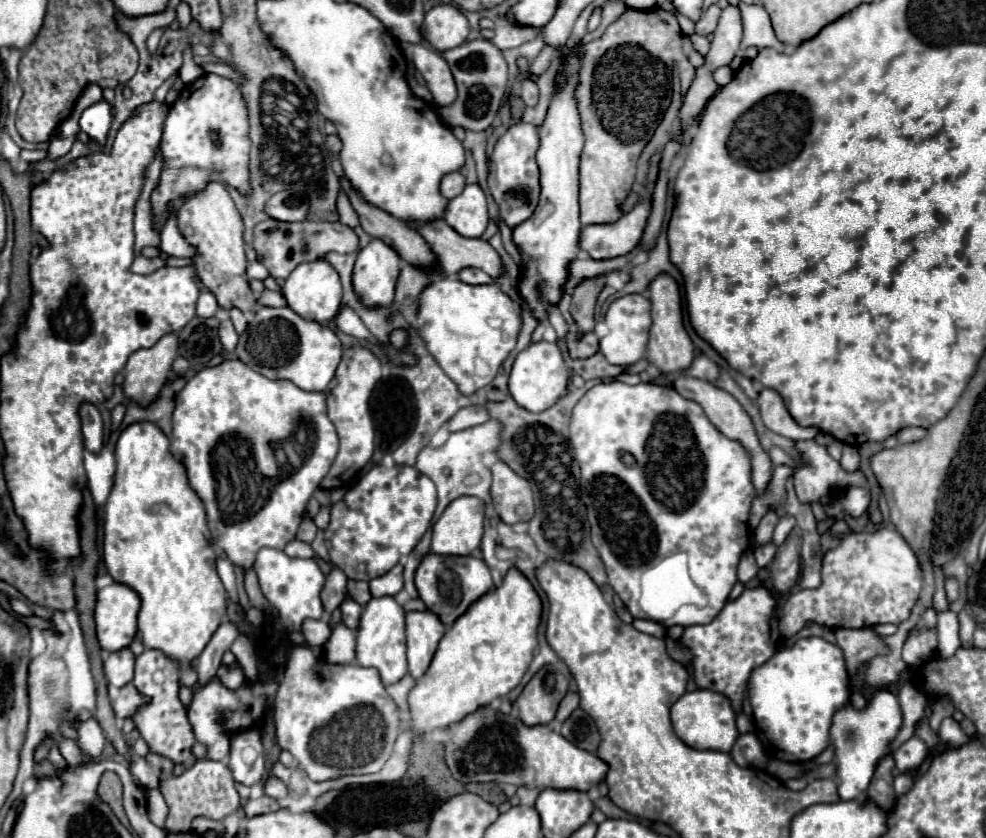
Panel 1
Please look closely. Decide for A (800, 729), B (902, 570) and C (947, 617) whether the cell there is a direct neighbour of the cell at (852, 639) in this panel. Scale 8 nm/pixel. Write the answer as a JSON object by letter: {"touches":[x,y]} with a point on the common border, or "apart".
{"A":{"touches":[844,660]},"B":{"touches":[852,627]},"C":"apart"}

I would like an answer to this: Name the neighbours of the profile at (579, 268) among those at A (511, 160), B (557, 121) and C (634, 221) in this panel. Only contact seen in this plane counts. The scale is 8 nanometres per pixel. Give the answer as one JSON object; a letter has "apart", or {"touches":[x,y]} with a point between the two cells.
{"A":"apart","B":{"touches":[568,272]},"C":{"touches":[608,258]}}

